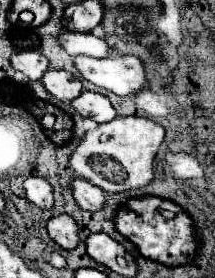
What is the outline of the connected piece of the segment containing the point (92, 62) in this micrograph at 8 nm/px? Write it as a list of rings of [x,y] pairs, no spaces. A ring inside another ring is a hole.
[[[77,56],[75,66],[85,80],[101,86],[117,96],[133,96],[147,88],[145,64],[137,56],[109,56],[109,58],[89,58]]]

